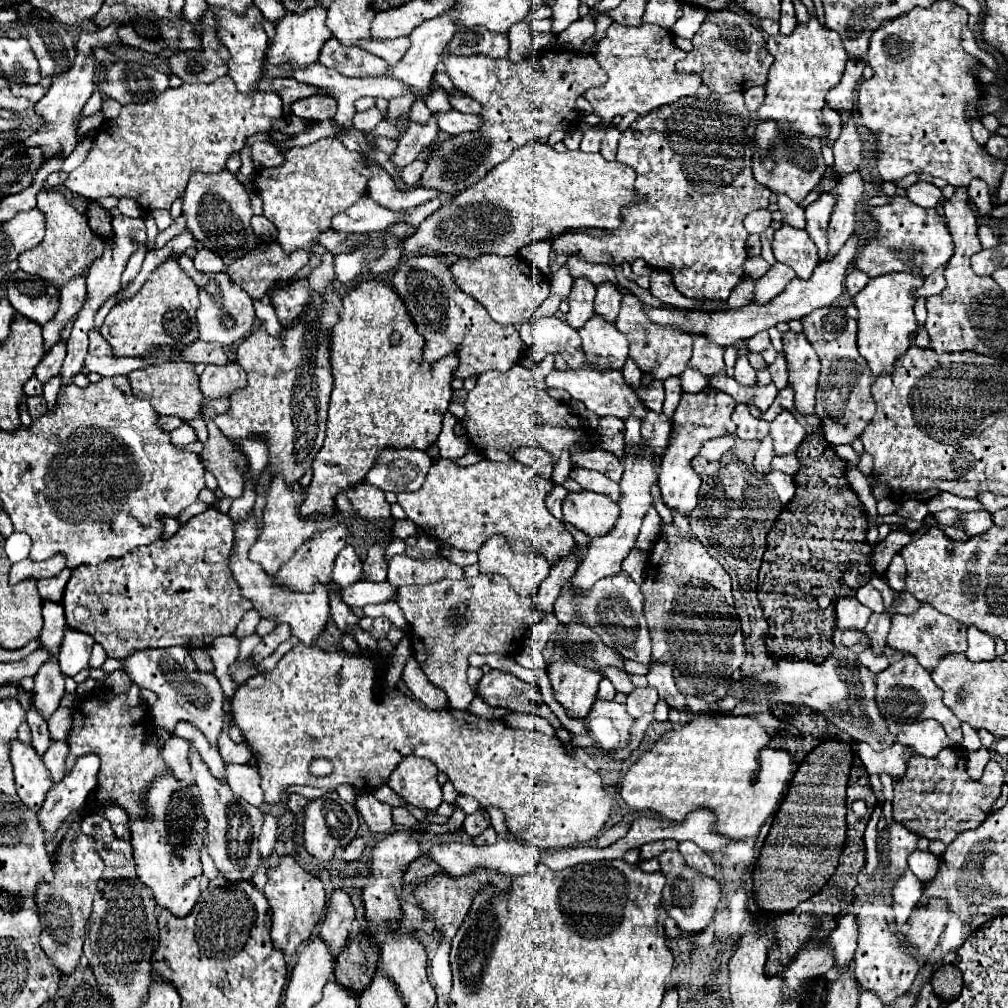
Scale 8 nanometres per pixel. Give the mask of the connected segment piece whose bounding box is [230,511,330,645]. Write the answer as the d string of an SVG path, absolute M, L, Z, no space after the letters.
M250 511L246 519L234 521L234 547L230 555L230 571L234 579L242 587L244 597L254 603L254 609L260 611L262 617L274 619L276 623L288 623L292 627L292 635L296 635L306 645L314 645L316 637L320 635L320 631L324 629L330 617L326 587L316 585L312 593L292 593L292 589L280 589L280 585L276 585L276 577L268 577L268 573L260 569L260 565L256 565L254 561L248 561L248 541L256 541L258 535L254 511Z

